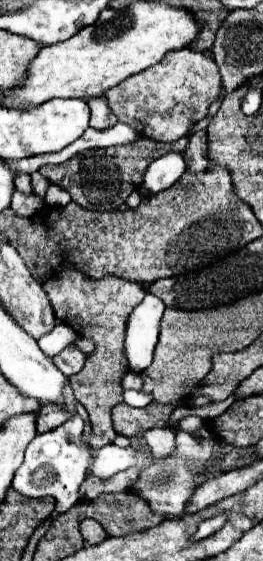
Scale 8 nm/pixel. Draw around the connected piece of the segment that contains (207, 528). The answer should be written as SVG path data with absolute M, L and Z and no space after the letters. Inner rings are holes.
M222 513L222 515L218 515L218 517L212 517L212 519L204 521L204 523L200 523L198 531L192 535L192 541L200 541L200 539L204 539L204 537L208 537L208 535L216 533L216 531L218 531L218 529L220 529L224 523L226 523L224 513Z

